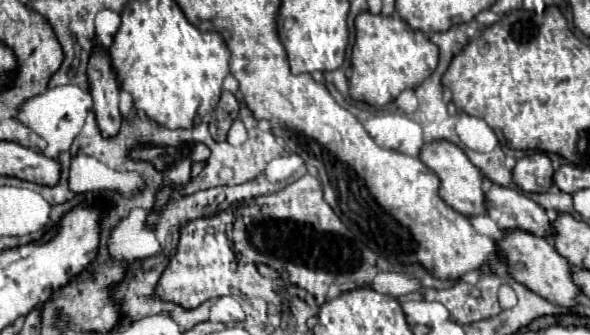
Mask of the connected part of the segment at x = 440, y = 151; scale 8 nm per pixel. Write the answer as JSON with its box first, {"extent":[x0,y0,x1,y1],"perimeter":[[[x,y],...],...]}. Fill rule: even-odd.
{"extent":[420,140,484,216],"perimeter":[[[434,140],[424,144],[424,148],[420,150],[420,160],[440,178],[440,198],[452,206],[454,210],[458,210],[464,216],[476,216],[476,214],[484,214],[484,192],[482,192],[482,172],[466,158],[466,154],[462,152],[462,148],[458,148],[452,142],[446,140]]]}

